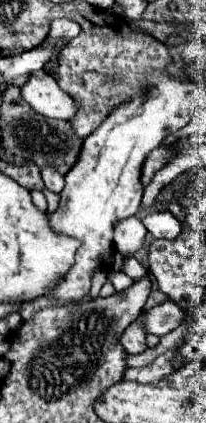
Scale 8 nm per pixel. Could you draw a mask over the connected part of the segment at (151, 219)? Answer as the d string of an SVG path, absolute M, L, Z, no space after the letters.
M169 210L147 214L143 224L156 239L172 240L179 236L179 220Z

